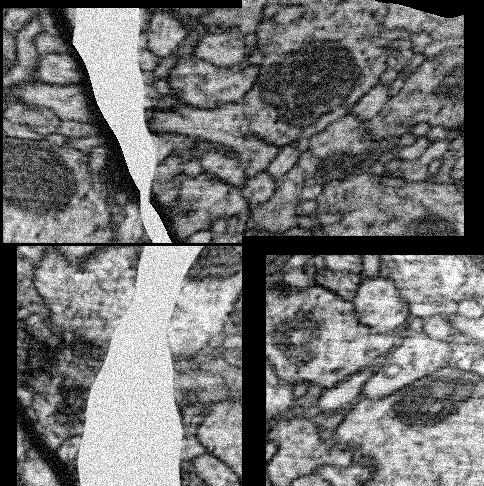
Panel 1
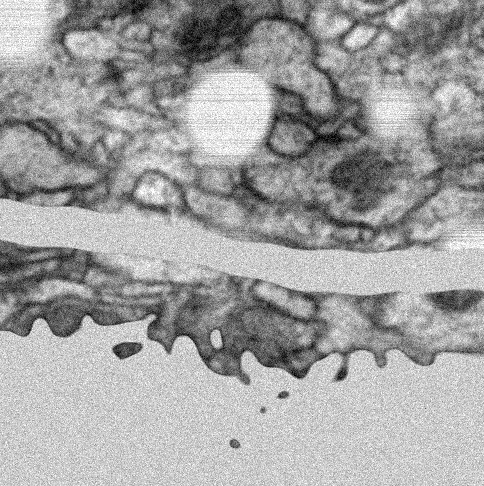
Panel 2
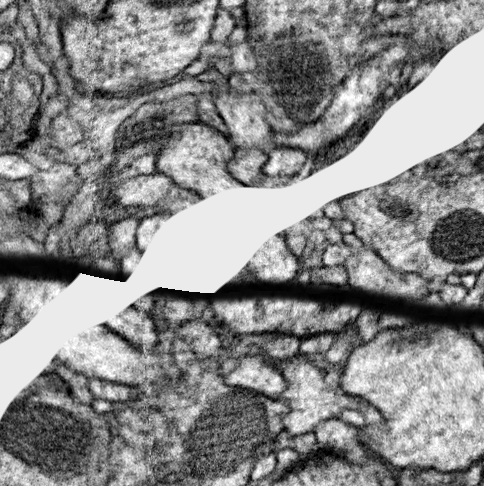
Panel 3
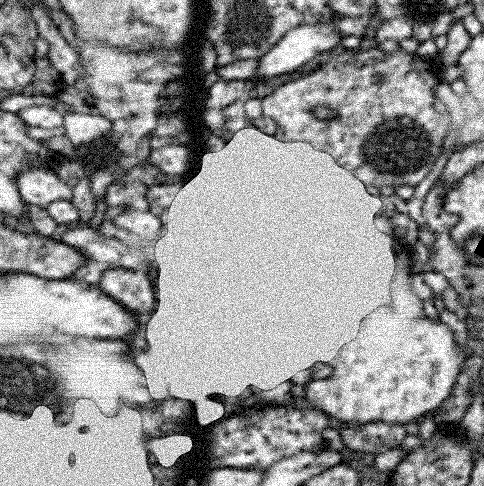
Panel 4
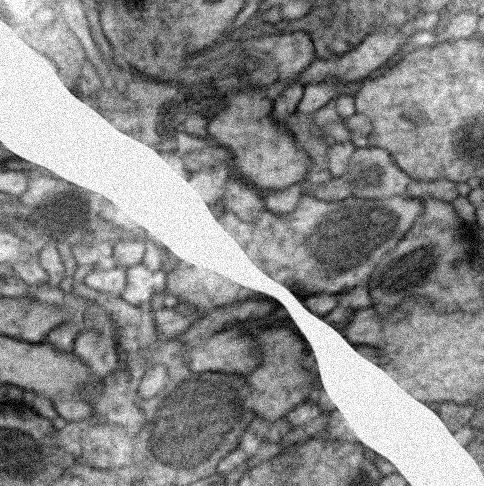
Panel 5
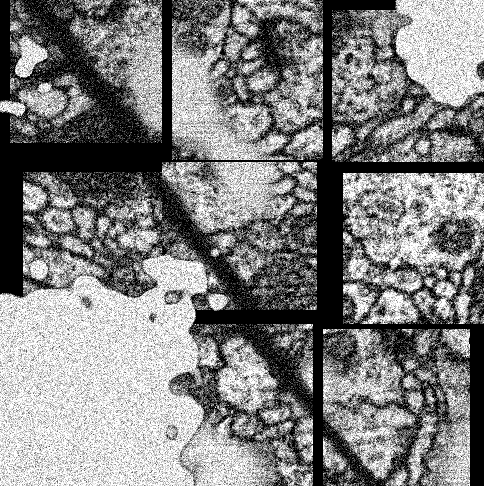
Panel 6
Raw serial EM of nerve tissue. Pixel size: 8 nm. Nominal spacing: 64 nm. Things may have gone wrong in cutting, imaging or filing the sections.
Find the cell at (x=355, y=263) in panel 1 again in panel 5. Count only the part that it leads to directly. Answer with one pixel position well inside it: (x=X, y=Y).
(x=340, y=155)

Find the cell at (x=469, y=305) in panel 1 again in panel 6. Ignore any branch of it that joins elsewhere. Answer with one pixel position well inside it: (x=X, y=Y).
(x=446, y=290)

